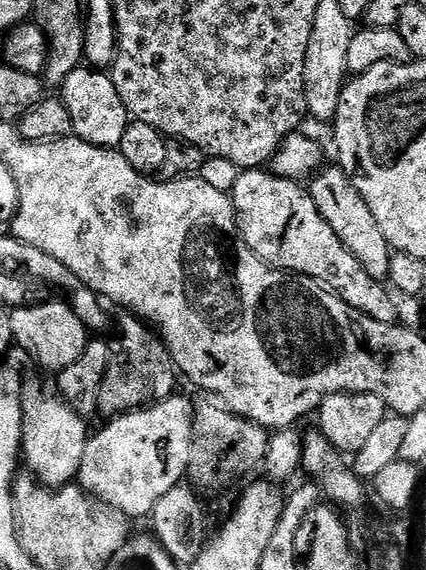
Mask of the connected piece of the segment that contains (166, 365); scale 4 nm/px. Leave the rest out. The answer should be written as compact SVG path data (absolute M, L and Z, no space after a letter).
M125 311L120 315L122 317L117 321L117 342L112 342L105 378L97 392L95 409L98 414L120 415L158 400L162 391L169 395L178 392L177 364L171 359L160 337L146 322L132 313Z

